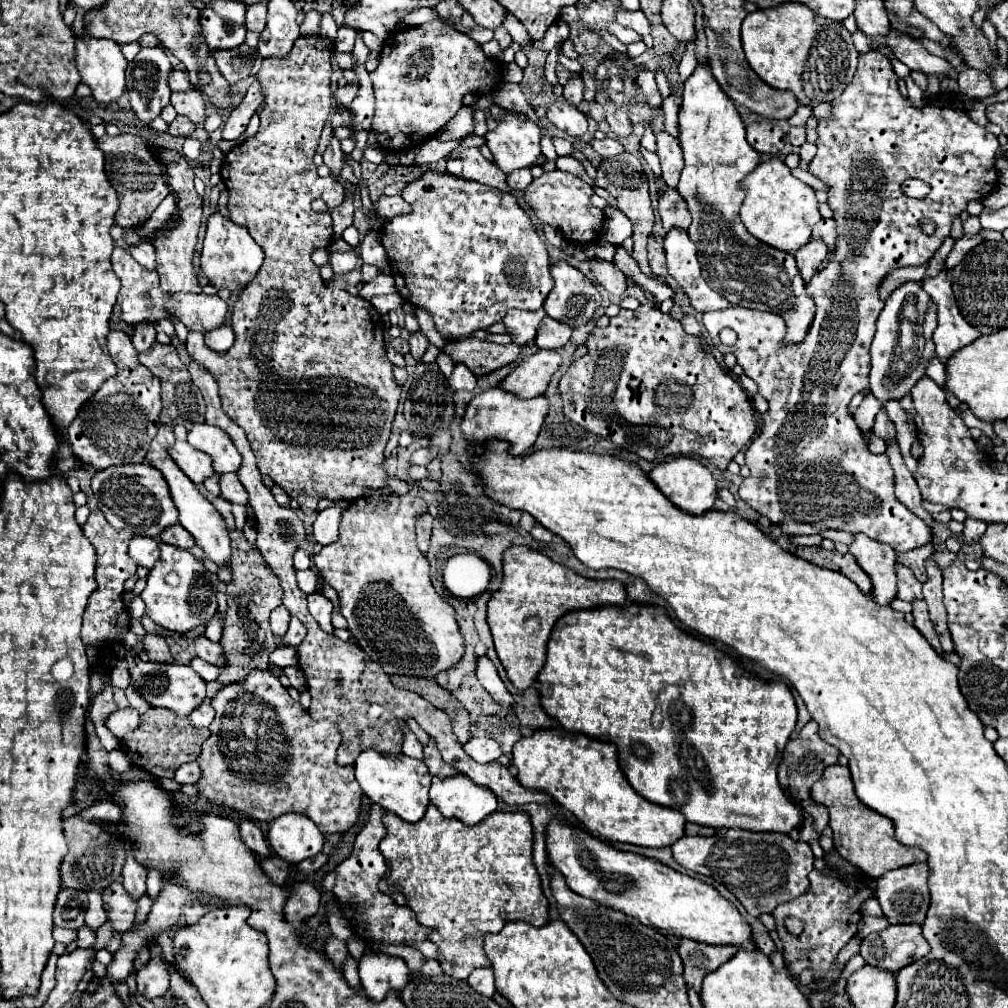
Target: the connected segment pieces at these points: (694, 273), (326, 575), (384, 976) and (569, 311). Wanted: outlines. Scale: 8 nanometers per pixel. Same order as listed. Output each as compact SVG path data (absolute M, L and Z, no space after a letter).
M671 229L665 235L663 245L667 253L667 271L677 281L681 291L689 297L689 305L695 313L717 311L731 305L725 297L713 291L703 279L697 261L697 247L685 231Z
M413 491L401 497L391 493L385 501L361 497L341 515L339 539L323 547L313 559L321 579L337 591L341 613L347 619L347 629L371 661L379 663L389 675L397 673L435 679L441 671L447 671L461 661L463 635L457 627L455 609L435 593L429 579L429 563L415 543L415 521L425 511L425 501Z
M363 953L359 961L359 979L373 1001L383 1001L389 989L403 991L409 983L409 967L401 957Z
M567 261L551 265L551 275L555 285L543 305L547 315L561 323L567 323L573 329L587 325L601 303L601 295L595 283L591 283Z

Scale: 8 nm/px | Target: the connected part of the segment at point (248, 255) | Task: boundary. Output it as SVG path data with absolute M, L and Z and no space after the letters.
M221 213L209 217L205 243L201 251L201 269L209 277L209 283L213 287L241 291L257 275L261 263L263 263L263 249L259 249L259 245L253 241L247 229L235 225L229 219L223 219Z

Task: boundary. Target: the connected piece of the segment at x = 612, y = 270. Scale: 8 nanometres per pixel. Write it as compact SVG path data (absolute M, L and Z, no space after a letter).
M593 257L589 269L595 275L595 281L599 285L603 285L611 295L621 297L625 293L625 289L627 289L627 277L623 275L623 271L613 261L603 261L603 259Z

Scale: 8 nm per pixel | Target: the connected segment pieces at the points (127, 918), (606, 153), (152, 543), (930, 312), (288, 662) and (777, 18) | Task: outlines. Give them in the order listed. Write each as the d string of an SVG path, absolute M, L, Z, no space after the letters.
M121 883L109 885L101 895L103 895L103 905L113 929L117 933L127 933L127 929L131 929L133 925L137 903L127 895Z
M605 137L603 141L599 141L599 139L591 139L591 147L593 147L601 157L613 157L613 155L619 155L619 153L625 151L623 145L621 145L619 141L609 139L609 137Z
M133 537L129 543L129 555L143 567L151 569L159 559L159 539L153 537Z
M931 301L931 305L927 307L927 313L925 313L925 321L923 321L925 339L931 339L931 335L935 331L935 325L937 325L937 309L935 309L935 301Z
M277 647L273 653L271 653L271 663L275 667L295 667L297 665L297 651L293 647Z
M799 3L749 13L743 19L741 41L751 69L767 85L791 91L799 105L811 109L839 97L857 69L859 53L853 47L851 33L841 23L823 21L823 17Z

